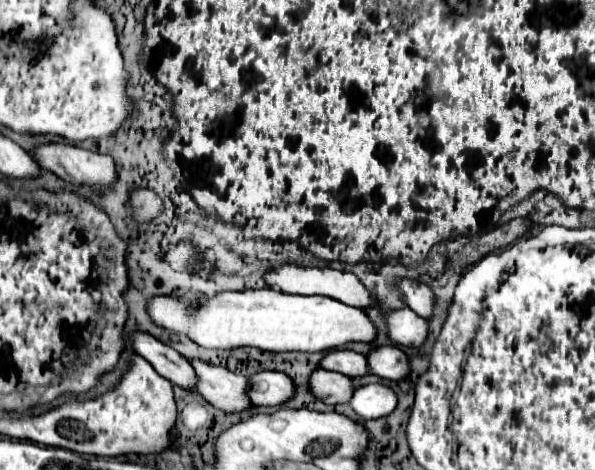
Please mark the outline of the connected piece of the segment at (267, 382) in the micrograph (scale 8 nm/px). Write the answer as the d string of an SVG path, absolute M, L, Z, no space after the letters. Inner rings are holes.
M259 371L247 377L249 379L249 401L253 405L277 407L291 399L293 381L281 371Z

